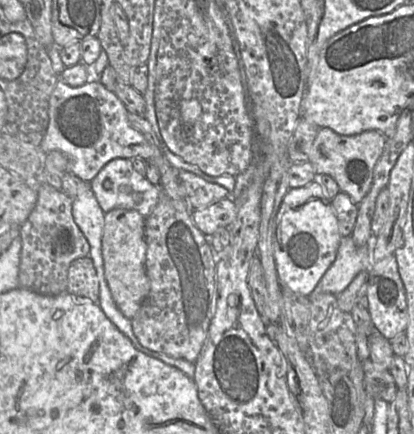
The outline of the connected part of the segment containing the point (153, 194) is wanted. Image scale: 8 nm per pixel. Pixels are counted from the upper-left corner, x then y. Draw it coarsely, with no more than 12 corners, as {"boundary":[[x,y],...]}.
{"boundary":[[132,160],[108,162],[90,181],[105,213],[146,219],[161,199]]}

